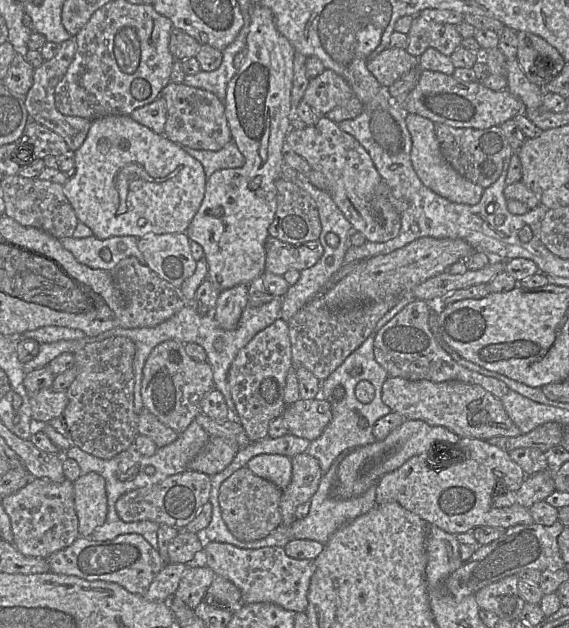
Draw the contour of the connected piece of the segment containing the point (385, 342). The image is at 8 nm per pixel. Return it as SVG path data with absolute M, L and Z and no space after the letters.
M412 301L385 325L375 328L373 344L375 360L391 377L401 377L409 380L429 380L432 382L458 380L480 385L496 398L501 399L505 396L509 388L504 382L460 365L442 348L429 325L433 307L434 305L428 304L426 301Z

